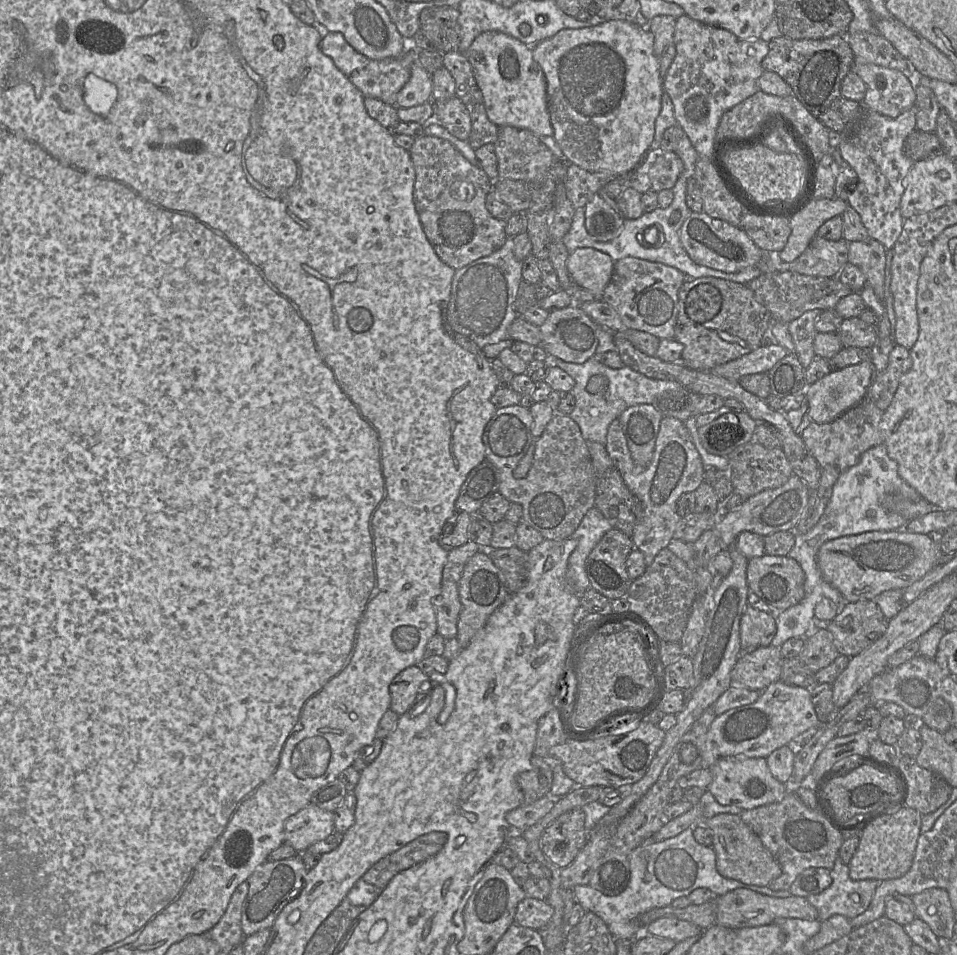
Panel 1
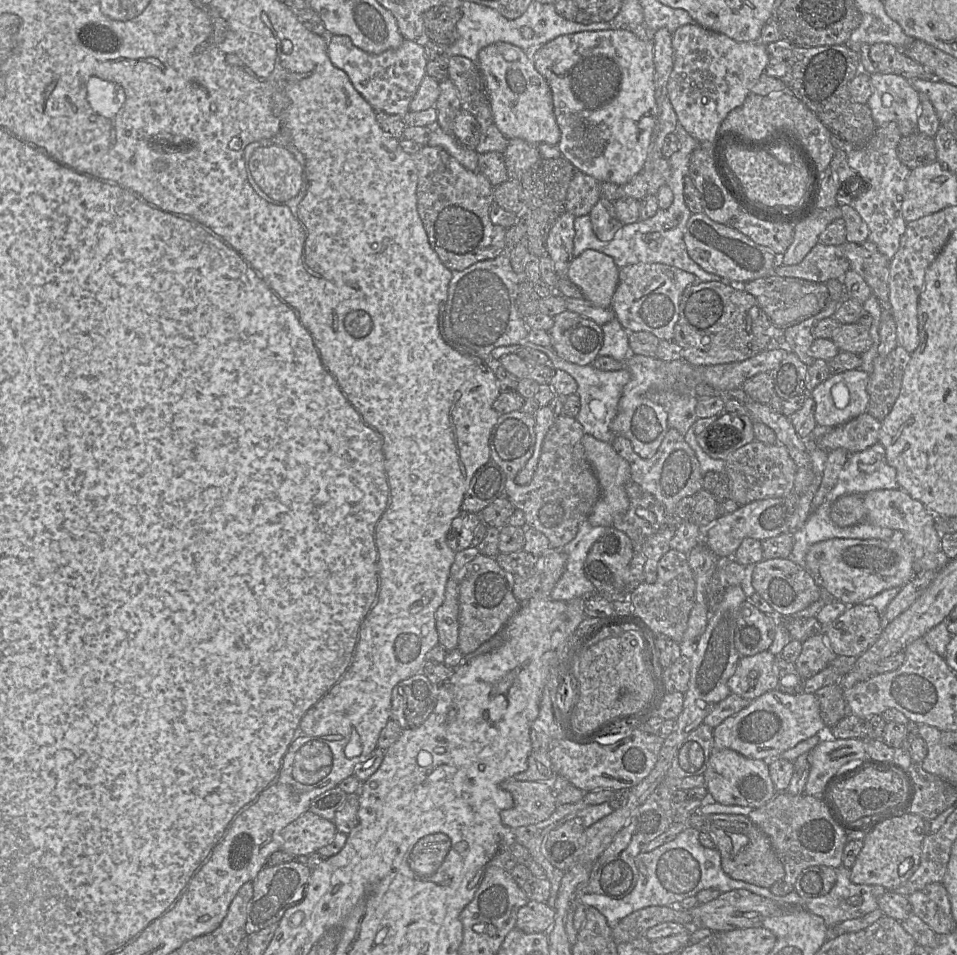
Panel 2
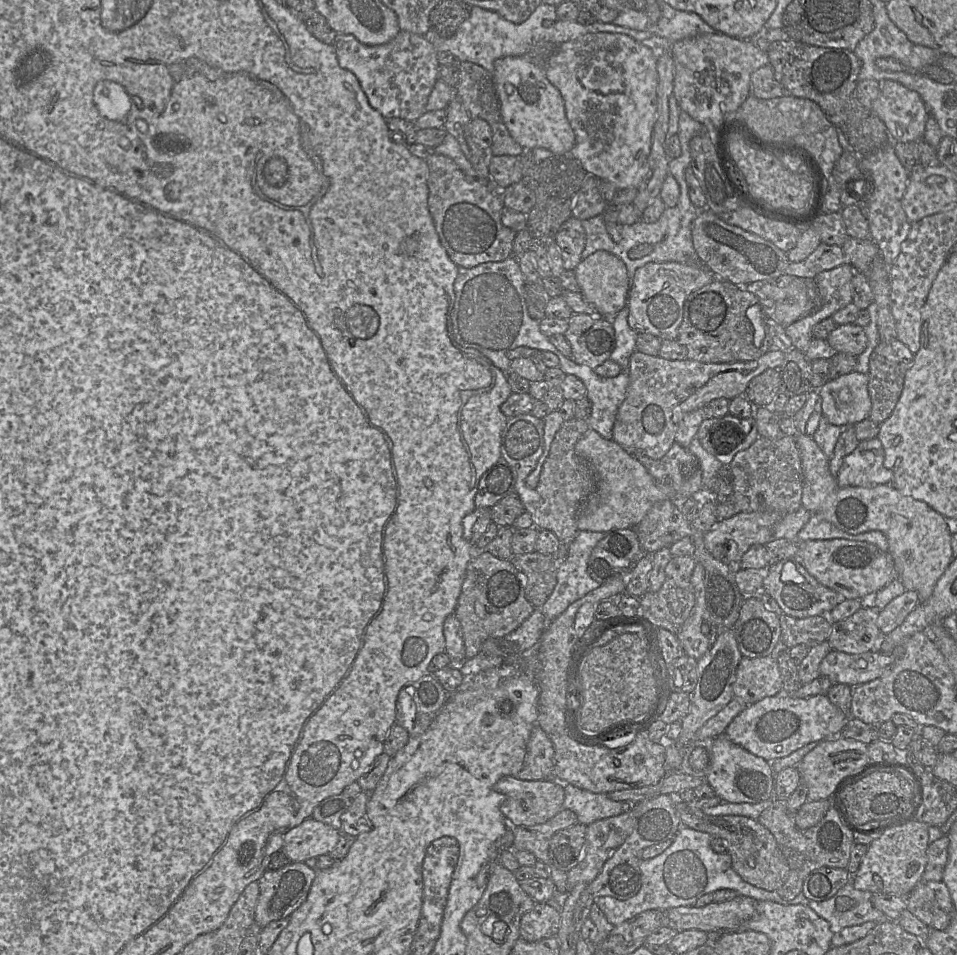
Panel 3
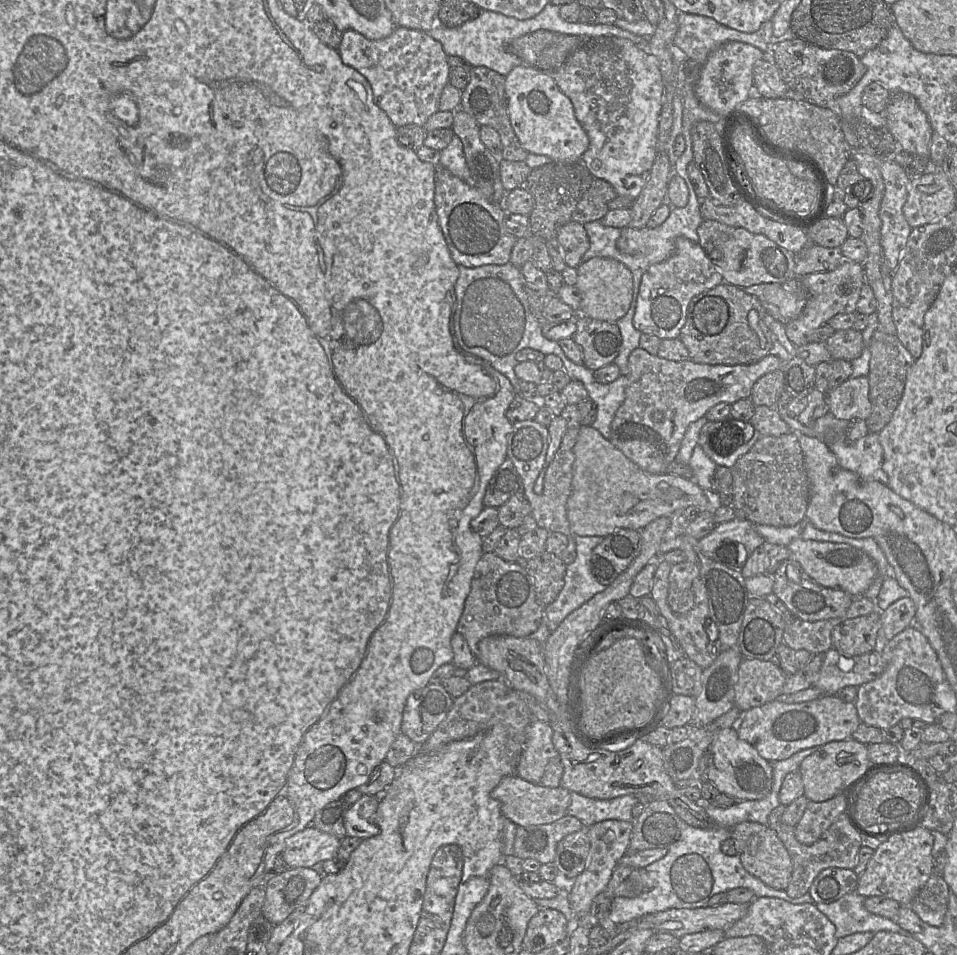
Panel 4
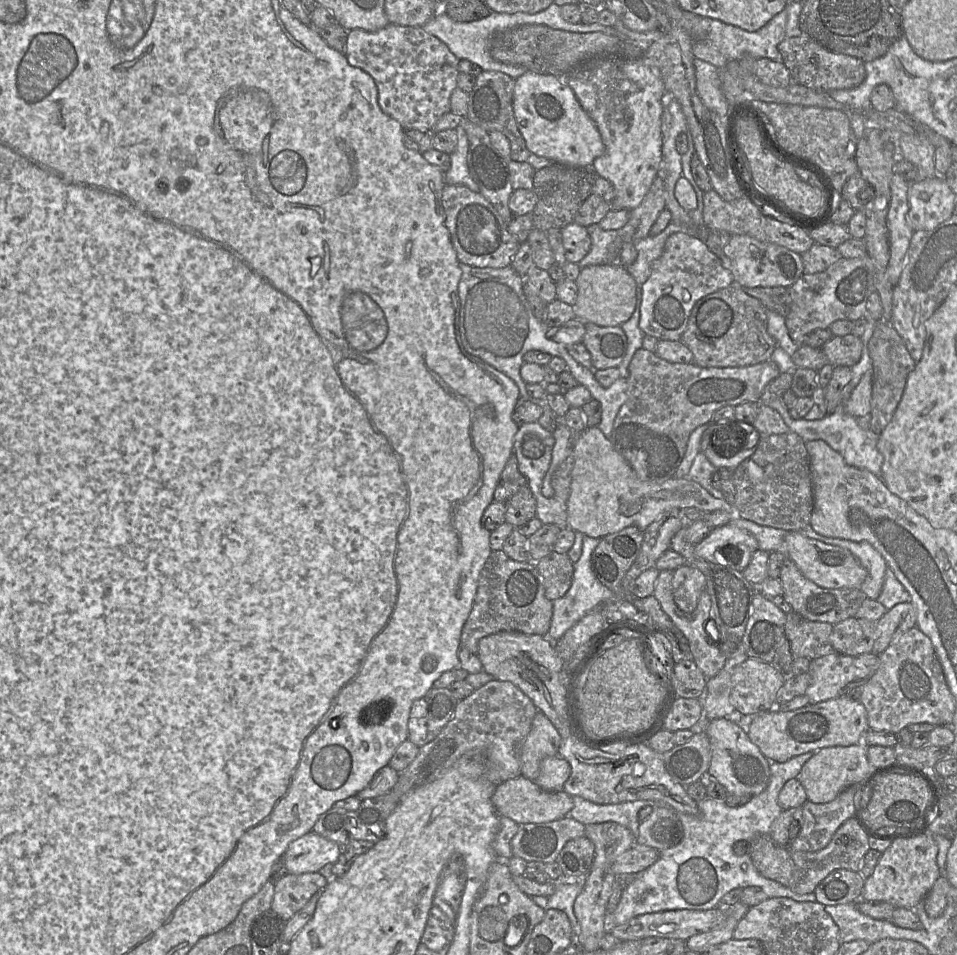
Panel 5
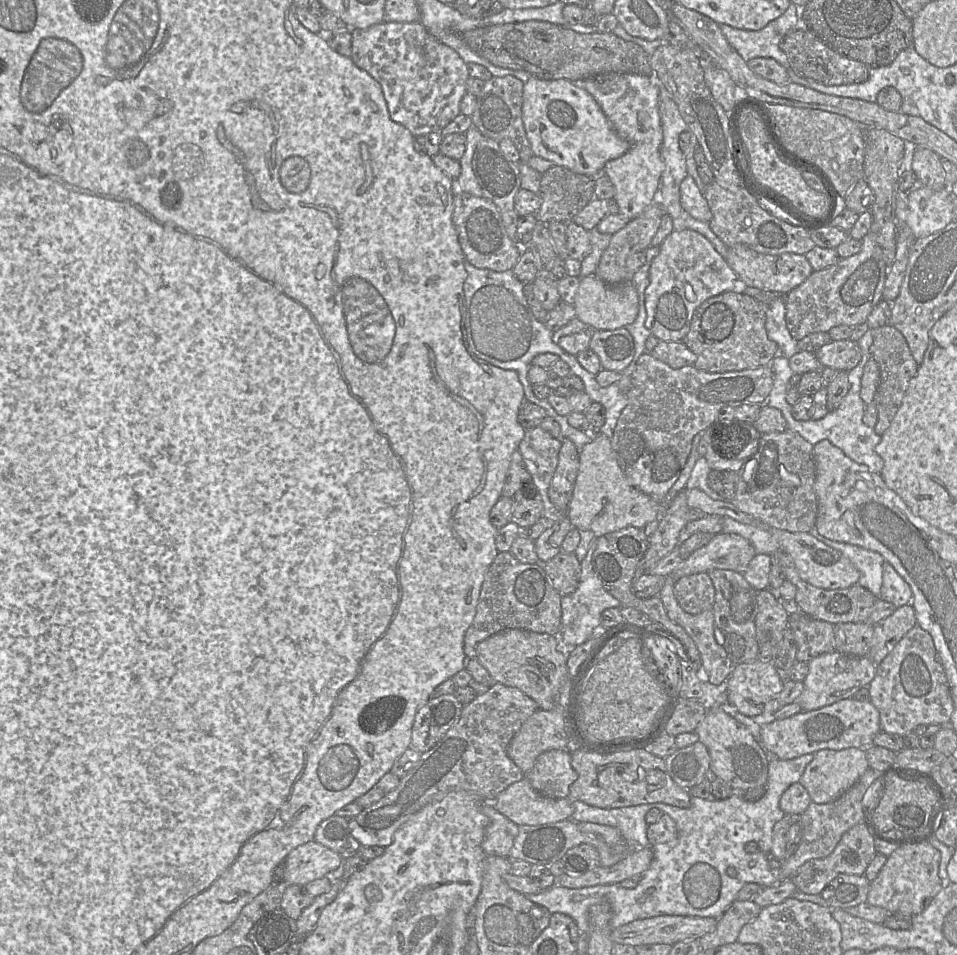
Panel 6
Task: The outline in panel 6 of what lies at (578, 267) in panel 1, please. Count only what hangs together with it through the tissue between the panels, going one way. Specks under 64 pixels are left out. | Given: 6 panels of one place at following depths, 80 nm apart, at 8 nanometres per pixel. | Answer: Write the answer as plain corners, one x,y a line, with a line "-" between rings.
594,273
580,279
573,306
576,317
585,324
596,330
615,330
635,321
639,310
638,293
632,281
608,285

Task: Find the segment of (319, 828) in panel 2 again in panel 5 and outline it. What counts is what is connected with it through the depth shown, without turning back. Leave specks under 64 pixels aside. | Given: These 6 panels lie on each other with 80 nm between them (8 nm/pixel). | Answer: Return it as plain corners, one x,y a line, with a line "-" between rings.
313,830
292,841
282,856
287,872
302,874
319,872
327,864
334,864
342,847

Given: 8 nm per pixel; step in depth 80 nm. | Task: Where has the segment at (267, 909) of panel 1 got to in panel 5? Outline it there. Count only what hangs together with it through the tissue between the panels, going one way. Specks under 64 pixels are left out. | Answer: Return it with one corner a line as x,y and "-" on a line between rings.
319,872
290,874
275,882
271,911
283,921
291,919
316,894
321,893
328,880

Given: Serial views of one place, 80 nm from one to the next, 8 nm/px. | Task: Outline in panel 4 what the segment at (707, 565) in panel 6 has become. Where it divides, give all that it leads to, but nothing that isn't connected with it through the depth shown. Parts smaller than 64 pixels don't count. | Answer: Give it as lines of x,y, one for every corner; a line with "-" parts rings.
738,517
717,524
708,535
699,540
699,548
706,557
737,571
741,571
750,554
764,544
765,541
755,531
754,524

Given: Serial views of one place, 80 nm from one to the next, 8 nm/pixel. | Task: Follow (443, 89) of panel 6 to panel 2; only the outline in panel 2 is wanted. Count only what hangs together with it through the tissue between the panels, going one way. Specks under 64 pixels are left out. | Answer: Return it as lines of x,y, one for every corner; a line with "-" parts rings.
335,34
327,38
327,54
331,62
348,75
354,88
375,111
401,116
410,111
410,103
427,74
429,59
422,44
404,39
397,48
375,55
356,47
348,36

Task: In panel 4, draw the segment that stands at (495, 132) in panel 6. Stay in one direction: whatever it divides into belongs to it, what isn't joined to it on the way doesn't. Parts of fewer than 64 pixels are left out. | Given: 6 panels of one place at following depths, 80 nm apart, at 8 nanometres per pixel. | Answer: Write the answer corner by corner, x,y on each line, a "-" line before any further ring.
484,66
473,67
470,70
470,81
461,93
460,109
474,118
480,126
491,126
499,133
503,159
525,161
529,152
522,147
510,122
505,93
505,76

